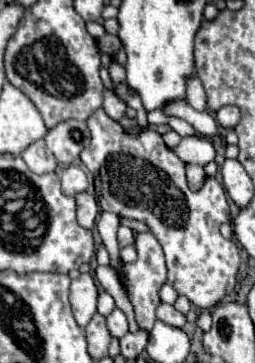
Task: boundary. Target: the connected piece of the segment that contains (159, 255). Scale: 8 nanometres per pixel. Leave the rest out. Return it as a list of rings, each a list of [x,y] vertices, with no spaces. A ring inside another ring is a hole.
[[[139,233],[137,235],[137,261],[133,263],[121,263],[121,279],[123,279],[123,289],[127,291],[127,297],[135,309],[135,319],[141,329],[151,331],[153,323],[157,321],[155,309],[161,303],[159,299],[159,289],[167,281],[167,267],[165,267],[165,255],[159,245],[159,241],[151,233]]]

